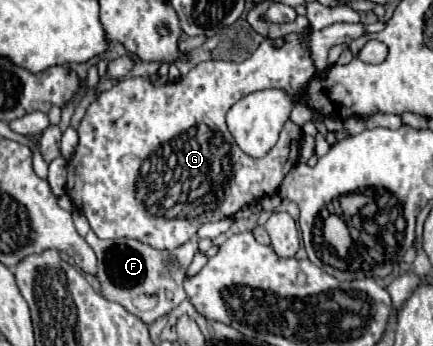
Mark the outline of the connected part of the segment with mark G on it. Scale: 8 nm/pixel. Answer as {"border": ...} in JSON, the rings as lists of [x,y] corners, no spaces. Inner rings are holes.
{"border":[[[310,26],[302,34],[286,34],[284,44],[276,46],[274,40],[264,38],[256,52],[240,62],[202,62],[182,76],[178,82],[154,88],[150,78],[124,78],[110,90],[102,92],[88,108],[78,126],[80,142],[76,154],[68,162],[66,194],[76,208],[84,210],[92,230],[98,238],[136,238],[158,250],[174,250],[186,240],[194,238],[198,228],[208,222],[206,214],[212,214],[212,222],[222,220],[238,212],[252,200],[272,196],[278,192],[284,176],[294,168],[300,154],[302,128],[294,122],[286,122],[276,146],[262,158],[250,158],[234,142],[226,128],[226,112],[240,98],[254,90],[282,88],[290,94],[298,94],[302,84],[314,76],[314,60],[306,46]]]}

